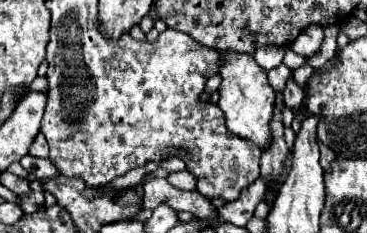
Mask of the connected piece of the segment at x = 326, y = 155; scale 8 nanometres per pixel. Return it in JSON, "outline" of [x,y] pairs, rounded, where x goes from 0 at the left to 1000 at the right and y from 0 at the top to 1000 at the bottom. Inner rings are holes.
{"outline":[[[872,614],[872,708],[877,708],[888,734],[905,725],[905,700],[910,700],[916,682],[921,682],[916,657],[910,657],[899,631],[888,631],[888,622]]]}

